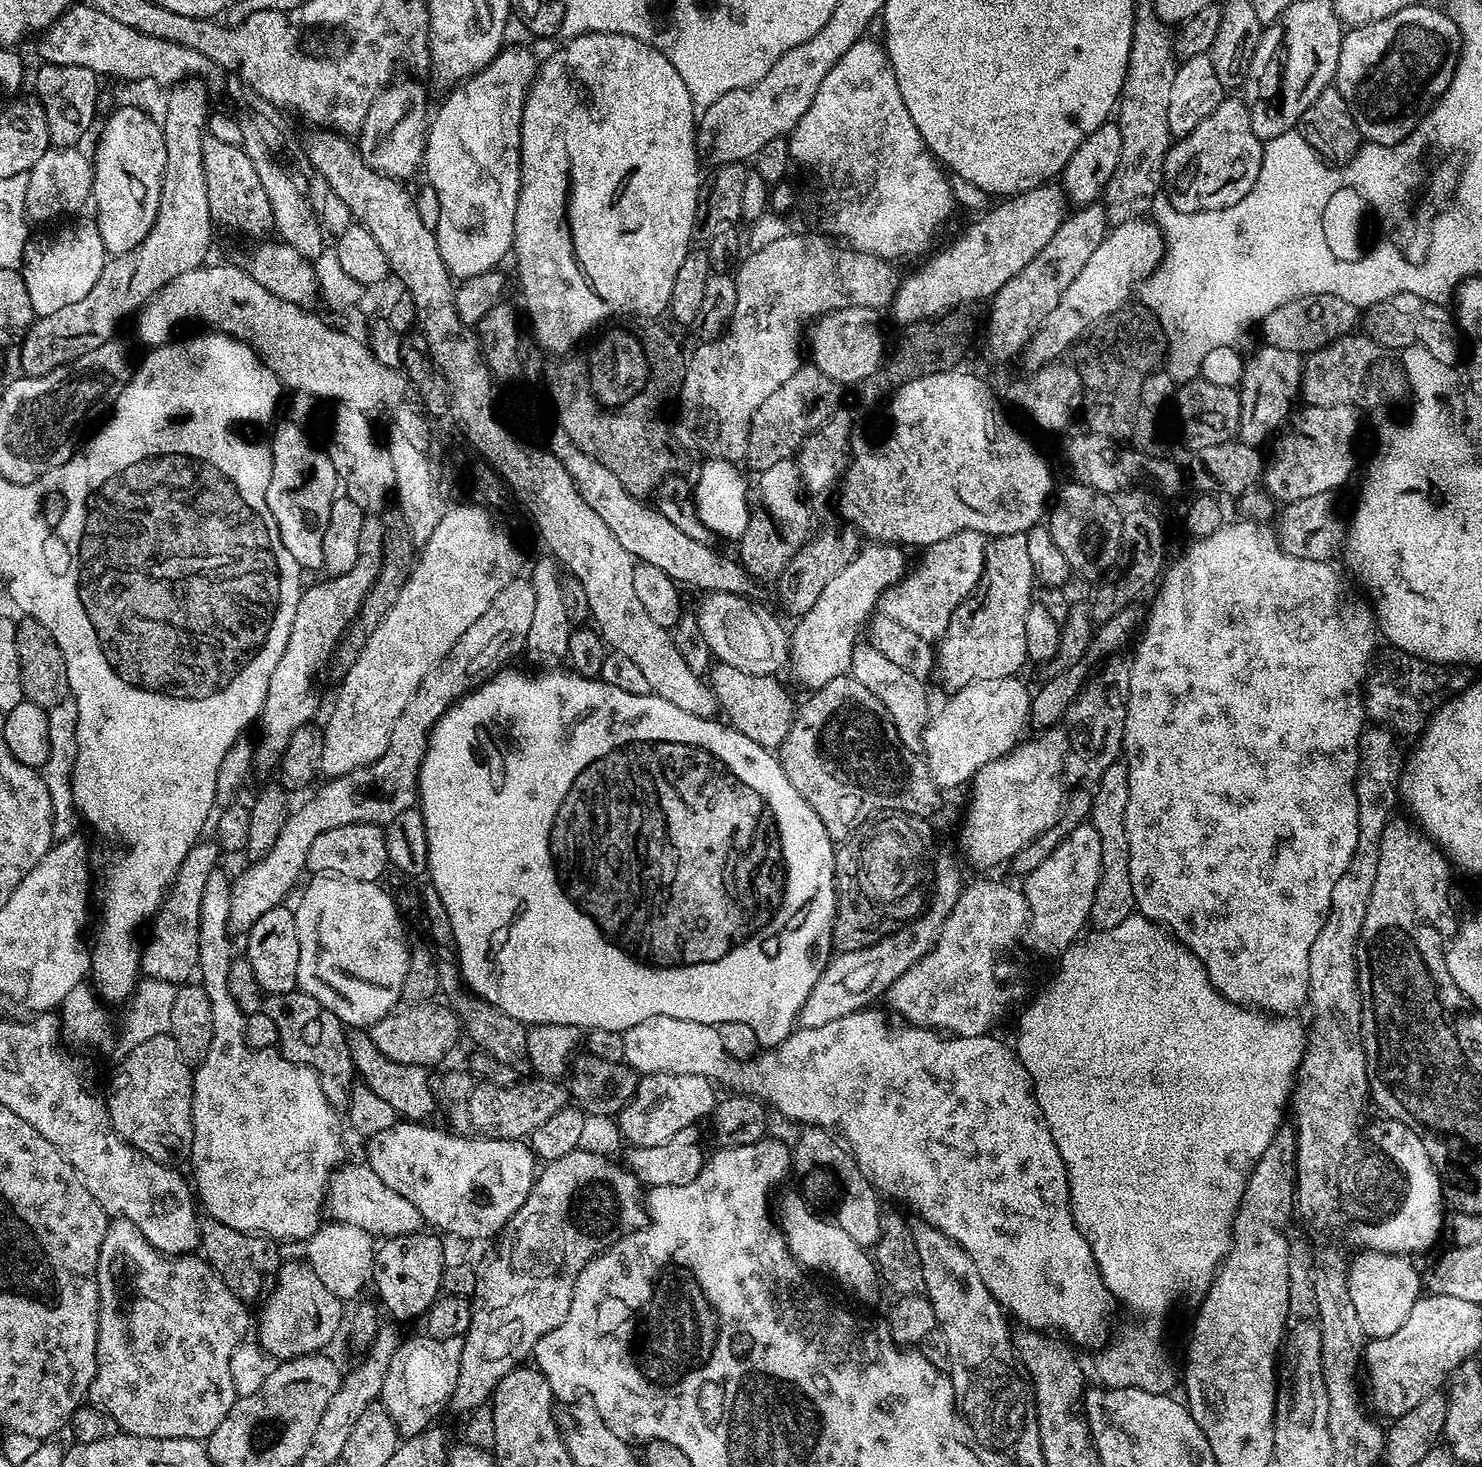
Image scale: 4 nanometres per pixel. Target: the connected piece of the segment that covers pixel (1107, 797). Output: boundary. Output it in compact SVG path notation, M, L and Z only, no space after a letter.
M1113 766L1104 771L1098 781L1100 797L1093 802L1090 823L1096 827L1100 839L1100 877L1094 890L1094 900L1090 906L1090 914L1104 914L1106 920L1096 918L1098 926L1118 926L1118 922L1129 919L1133 915L1134 905L1132 891L1128 886L1128 843L1124 829L1124 803L1128 797L1128 778L1125 769Z

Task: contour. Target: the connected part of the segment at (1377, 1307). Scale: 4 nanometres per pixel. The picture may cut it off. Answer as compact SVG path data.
M1364 1250L1349 1263L1346 1268L1346 1277L1350 1302L1354 1304L1358 1314L1358 1323L1365 1337L1379 1338L1389 1336L1402 1326L1404 1315L1408 1313L1408 1305L1415 1302L1421 1295L1422 1280L1416 1277L1412 1269L1411 1259L1391 1252L1377 1252Z

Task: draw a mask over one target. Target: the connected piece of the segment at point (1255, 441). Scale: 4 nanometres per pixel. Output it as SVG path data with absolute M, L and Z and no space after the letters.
M1260 346L1252 357L1250 355L1247 357L1244 373L1238 385L1239 443L1260 446L1264 439L1267 441L1285 423L1283 420L1287 418L1288 411L1292 408L1292 390L1294 392L1297 389L1301 374L1301 357L1290 350Z

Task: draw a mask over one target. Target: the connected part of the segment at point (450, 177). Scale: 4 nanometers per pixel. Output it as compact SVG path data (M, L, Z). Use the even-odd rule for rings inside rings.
M508 46L498 53L491 62L484 67L481 72L476 72L469 76L467 80L457 83L451 89L452 92L440 104L440 109L435 109L431 117L427 140L424 146L422 172L428 175L427 183L432 186L434 193L438 196L438 222L435 226L436 246L438 254L442 258L445 267L448 268L449 276L457 281L463 282L474 278L483 272L493 271L496 264L504 255L513 251L512 240L514 238L514 218L516 217L516 207L518 206L518 194L520 193L520 123L522 122L522 110L524 109L524 99L528 97L528 88L536 79L538 71L538 60L528 53L529 49L524 46Z

